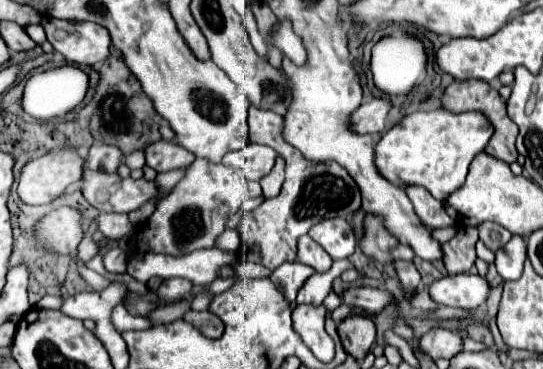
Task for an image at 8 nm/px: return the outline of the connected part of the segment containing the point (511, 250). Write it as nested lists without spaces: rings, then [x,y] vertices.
[[[512,237],[502,249],[496,251],[496,269],[502,279],[512,281],[522,275],[522,265],[526,261],[526,241],[522,237]]]

